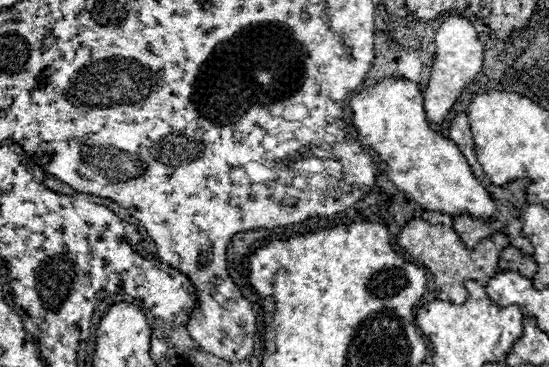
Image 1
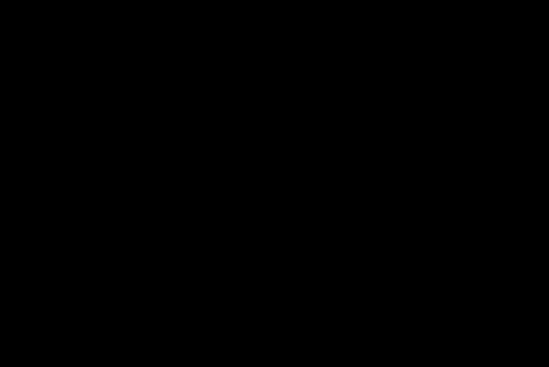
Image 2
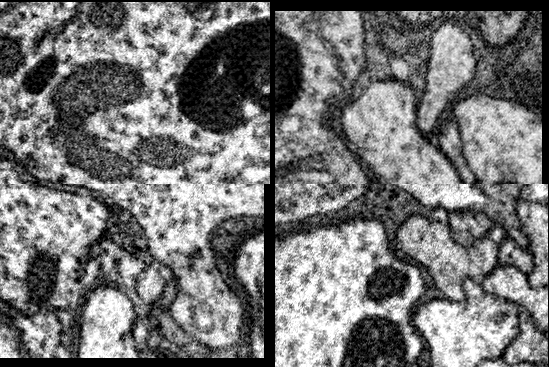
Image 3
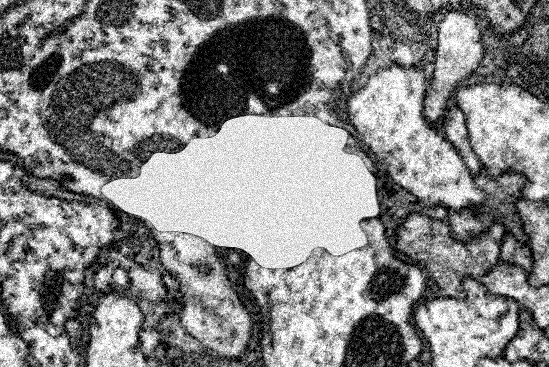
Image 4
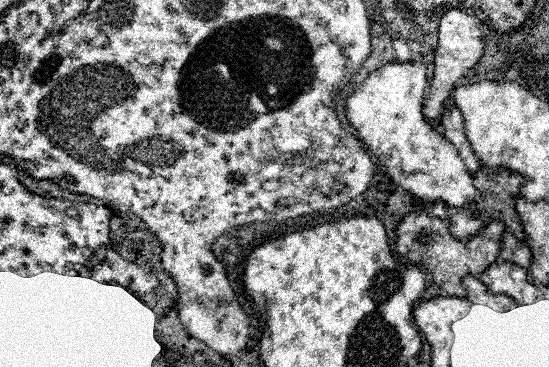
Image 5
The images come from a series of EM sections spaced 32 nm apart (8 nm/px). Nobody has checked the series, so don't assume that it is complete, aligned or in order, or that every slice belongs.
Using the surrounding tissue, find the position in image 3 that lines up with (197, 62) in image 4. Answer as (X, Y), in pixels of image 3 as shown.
(192, 64)

